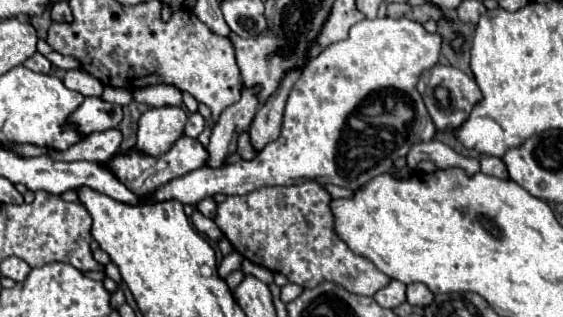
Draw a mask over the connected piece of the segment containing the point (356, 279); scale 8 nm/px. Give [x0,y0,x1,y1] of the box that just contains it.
[214,181,390,297]

